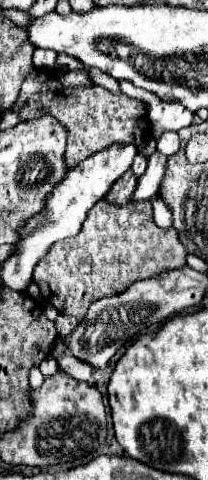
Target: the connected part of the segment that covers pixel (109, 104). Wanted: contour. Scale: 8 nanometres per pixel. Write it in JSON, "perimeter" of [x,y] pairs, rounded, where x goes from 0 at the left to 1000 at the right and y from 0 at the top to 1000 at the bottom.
{"perimeter":[[[154,146],[96,188],[77,221],[106,221],[96,250],[154,250],[202,242],[202,233],[250,238],[298,254],[298,263],[327,271],[327,304],[317,304],[317,342],[356,350],[452,317],[481,317],[519,308],[548,296],[615,296],[663,304],[712,275],[692,271],[673,246],[702,246],[702,221],[673,208],[615,204],[615,200],[558,200],[510,183],[442,179],[442,183],[269,183],[260,188],[260,163],[250,150]]]}

